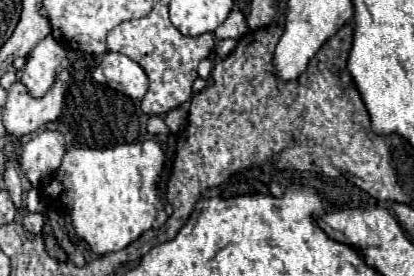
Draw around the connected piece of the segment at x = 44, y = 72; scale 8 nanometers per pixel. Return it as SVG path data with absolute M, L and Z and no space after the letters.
M46 36L26 60L20 82L28 88L30 96L42 98L54 84L58 64L66 58L66 50L52 36Z

